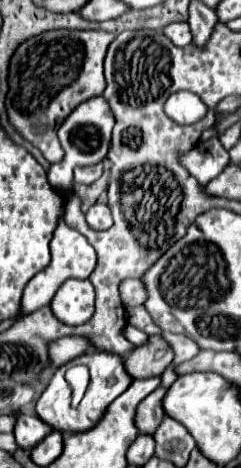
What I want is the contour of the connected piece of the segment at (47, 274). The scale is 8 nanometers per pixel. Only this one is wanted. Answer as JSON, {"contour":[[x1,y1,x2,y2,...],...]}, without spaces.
{"contour":[[62,218,58,220,58,226,54,230,54,236,50,242,50,252,52,252,50,266,46,270,38,272,24,288,24,294,22,294,24,312,22,314,28,314,32,310,46,306,52,300,52,296,56,294,56,288,60,288,60,284,66,278,88,278,96,266,96,250,88,244,88,240,80,232,72,230]]}

